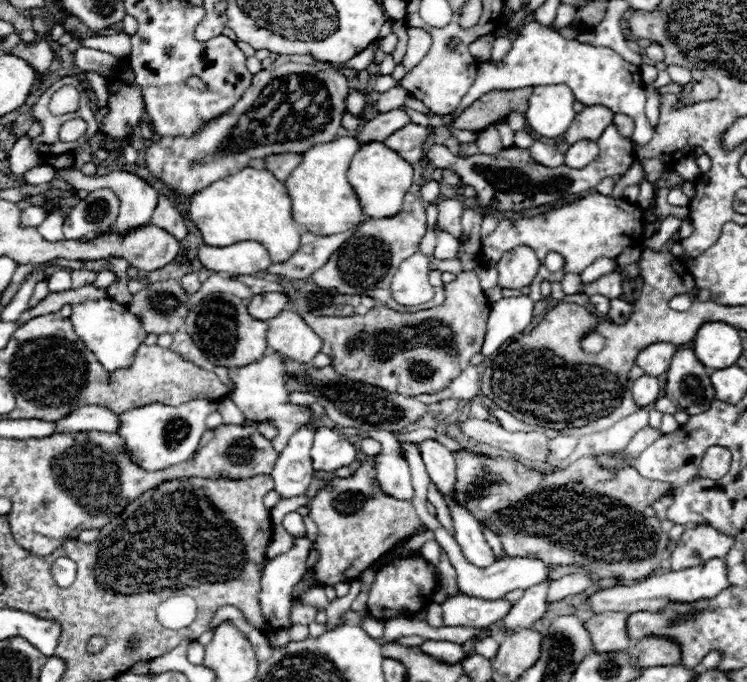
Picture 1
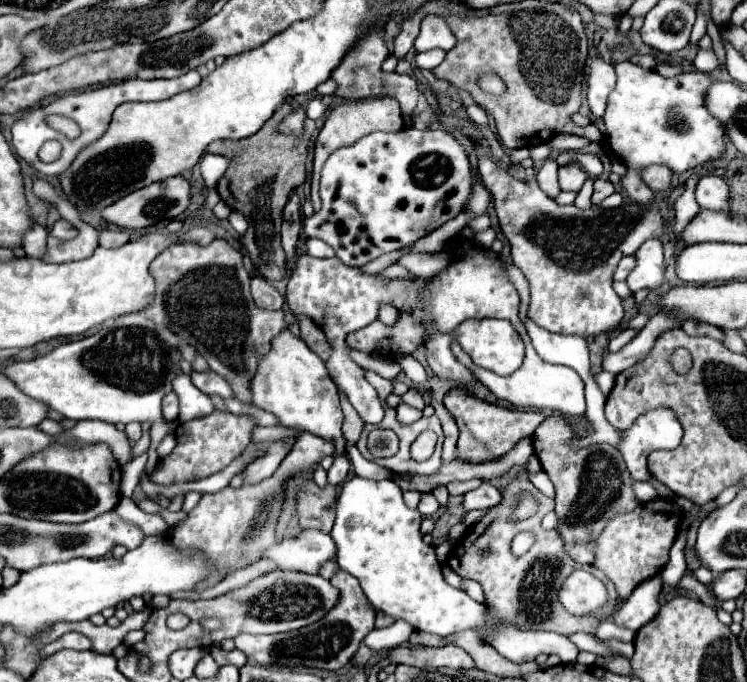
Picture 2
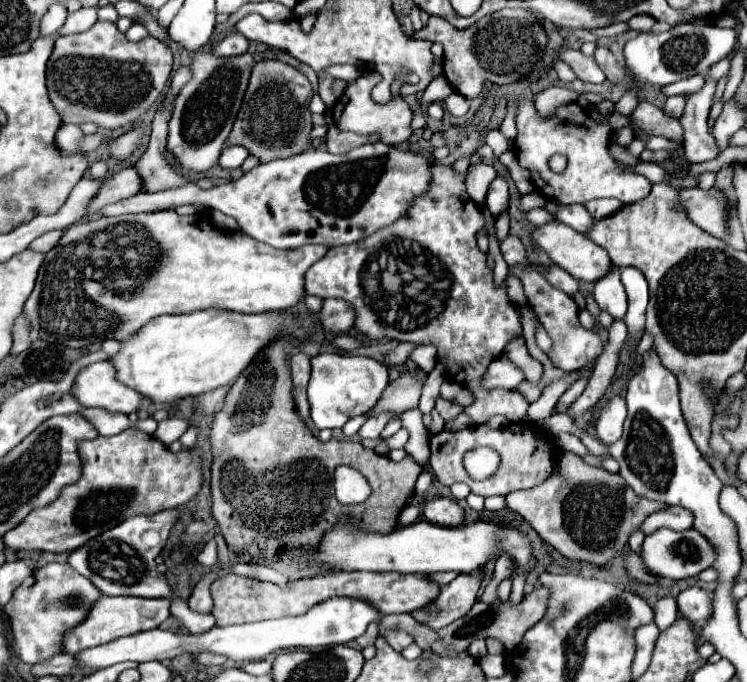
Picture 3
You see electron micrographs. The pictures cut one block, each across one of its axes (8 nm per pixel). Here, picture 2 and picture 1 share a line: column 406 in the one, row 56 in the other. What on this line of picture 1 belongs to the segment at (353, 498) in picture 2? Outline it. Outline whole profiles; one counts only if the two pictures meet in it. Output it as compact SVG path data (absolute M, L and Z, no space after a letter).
M538 22L524 24L518 30L518 36L512 42L512 50L504 58L500 66L490 62L480 62L480 72L460 106L454 110L454 120L468 108L482 92L490 90L514 90L526 86L548 86L548 84L568 84L572 88L578 102L584 106L604 106L614 114L626 114L635 123L635 131L631 138L634 143L641 146L647 144L653 136L654 129L646 122L644 114L644 82L640 76L640 68L626 62L618 52L612 48L602 46L588 46L576 40L566 40L558 32L540 26Z

